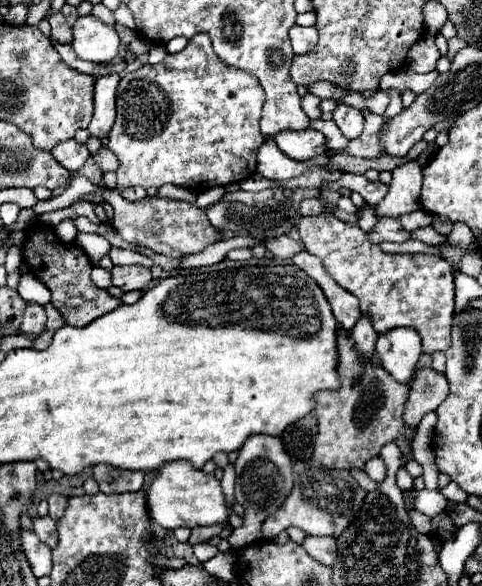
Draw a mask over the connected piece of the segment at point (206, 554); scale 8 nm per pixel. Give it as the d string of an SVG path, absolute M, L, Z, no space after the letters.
M198 543L198 545L194 545L194 555L198 557L200 563L212 559L216 553L218 553L218 547L214 547L210 543Z

